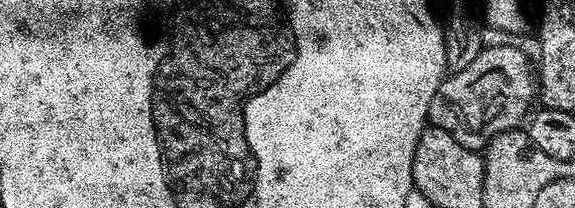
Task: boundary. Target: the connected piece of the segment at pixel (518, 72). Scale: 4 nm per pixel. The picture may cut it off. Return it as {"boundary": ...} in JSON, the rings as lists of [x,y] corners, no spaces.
{"boundary":[[[487,44],[468,63],[468,67],[453,70],[442,82],[436,91],[436,95],[430,104],[429,124],[436,129],[448,131],[452,136],[459,139],[470,139],[473,133],[478,133],[494,117],[494,123],[499,130],[511,129],[519,124],[522,116],[527,116],[526,108],[530,105],[530,100],[536,97],[536,73],[532,68],[532,61],[526,58],[526,53],[522,49],[517,49],[514,45],[490,45]]]}

